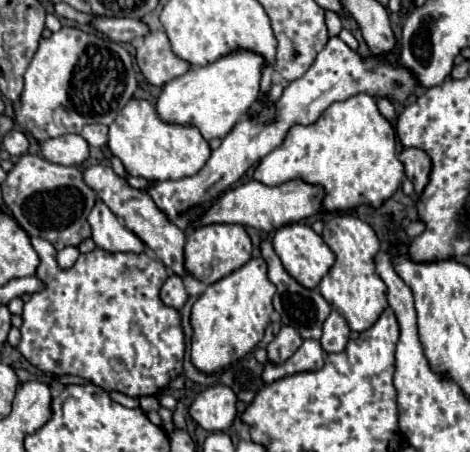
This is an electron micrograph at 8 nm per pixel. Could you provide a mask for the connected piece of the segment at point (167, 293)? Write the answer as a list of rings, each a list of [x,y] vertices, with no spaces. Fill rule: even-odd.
[[[170,275],[168,281],[164,283],[162,291],[160,291],[160,297],[166,305],[174,307],[174,309],[182,309],[182,305],[186,303],[188,299],[188,293],[186,293],[186,287],[184,287],[184,281],[178,277],[178,275]]]

